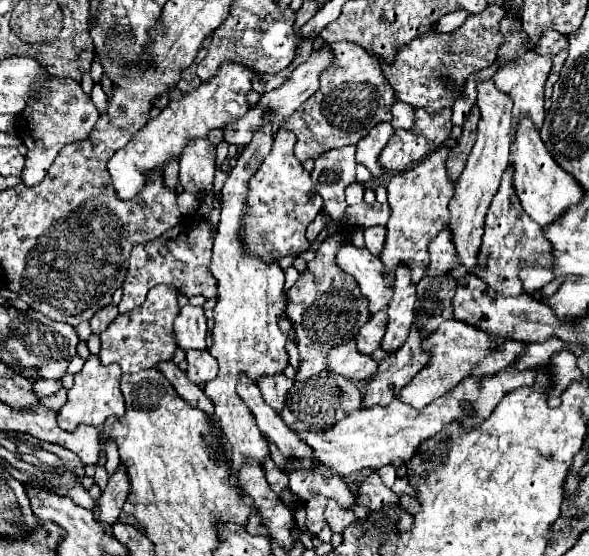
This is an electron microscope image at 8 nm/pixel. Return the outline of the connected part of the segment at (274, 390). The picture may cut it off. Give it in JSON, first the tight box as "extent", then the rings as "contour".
{"extent":[259,375,293,413],"contour":[[[277,375],[275,379],[261,379],[259,389],[263,393],[263,399],[279,413],[283,411],[283,403],[287,403],[289,389],[293,387],[293,381],[287,379],[285,375]]]}

